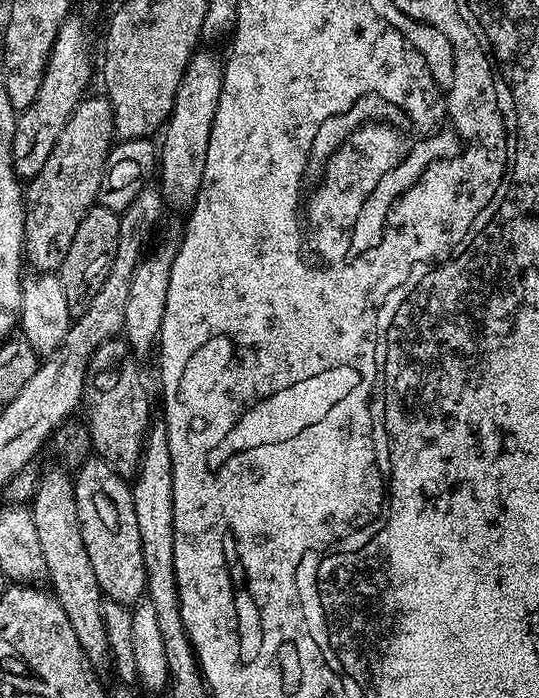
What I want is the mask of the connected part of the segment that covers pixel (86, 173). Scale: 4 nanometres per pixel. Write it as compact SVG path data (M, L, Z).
M85 97L58 136L38 174L26 184L24 246L26 258L40 274L59 271L82 218L99 199L105 162L115 139L113 108L107 97Z

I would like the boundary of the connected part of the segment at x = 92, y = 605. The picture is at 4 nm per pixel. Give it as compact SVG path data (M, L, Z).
M48 468L39 473L36 493L30 501L34 527L42 542L42 554L46 557L47 581L57 602L66 610L70 626L86 658L94 666L109 659L106 626L102 622L102 593L98 578L94 578L94 566L90 566L90 554L86 554L86 542L82 542L82 526L78 522L76 486L73 477L60 468Z

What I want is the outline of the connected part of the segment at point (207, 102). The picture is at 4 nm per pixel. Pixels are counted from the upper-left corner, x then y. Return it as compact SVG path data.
M203 48L192 53L168 123L162 129L164 144L162 140L158 148L158 187L169 209L188 210L196 203L196 195L200 193L206 170L206 152L210 150L210 130L214 126L214 114L218 110L224 85L225 57Z

